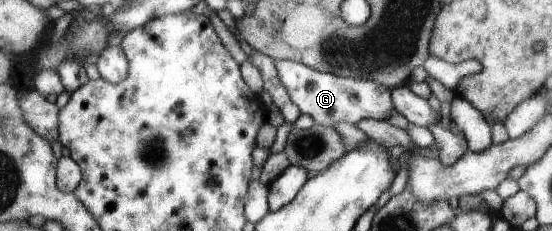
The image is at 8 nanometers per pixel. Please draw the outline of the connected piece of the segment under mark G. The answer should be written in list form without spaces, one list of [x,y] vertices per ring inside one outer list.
[[[275,61],[280,80],[301,114],[310,114],[316,124],[333,127],[336,123],[356,125],[364,119],[384,119],[393,108],[391,90],[370,79],[339,77],[294,61]]]

